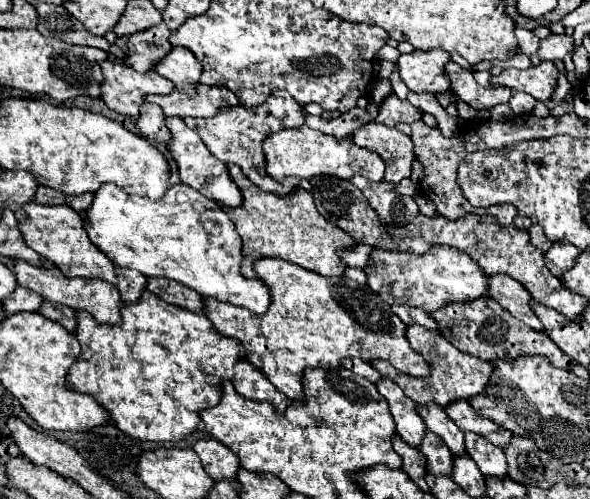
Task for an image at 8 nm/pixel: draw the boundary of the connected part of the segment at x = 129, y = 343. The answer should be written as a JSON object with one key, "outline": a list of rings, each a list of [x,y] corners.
{"outline":[[[150,291],[142,297],[142,303],[136,303],[134,307],[122,307],[122,327],[102,325],[84,311],[76,315],[78,329],[74,335],[80,341],[82,357],[70,367],[66,385],[78,393],[92,395],[104,409],[110,411],[112,421],[118,425],[118,429],[132,439],[152,443],[178,443],[186,439],[200,425],[200,411],[214,407],[222,399],[224,381],[232,381],[236,385],[236,391],[246,399],[272,403],[278,415],[284,415],[286,407],[290,405],[290,399],[274,389],[268,377],[262,375],[262,371],[246,359],[244,347],[238,339],[220,335],[206,315],[182,311],[180,307],[158,299]]]}

